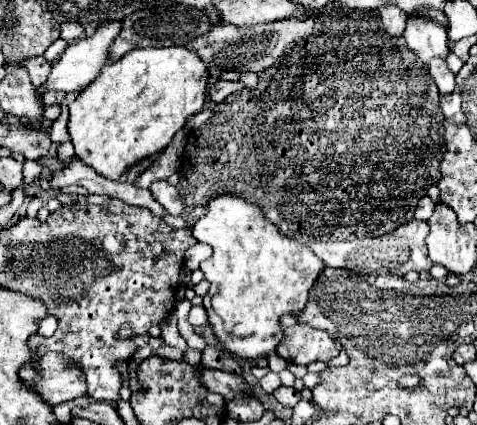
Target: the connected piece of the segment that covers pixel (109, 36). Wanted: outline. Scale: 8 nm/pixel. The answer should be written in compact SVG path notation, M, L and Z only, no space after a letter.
M120 21L114 23L104 23L102 27L96 29L96 33L92 37L80 39L76 43L70 43L68 49L62 53L62 57L52 65L52 73L46 79L46 83L42 85L42 93L46 91L80 91L84 89L90 81L94 81L98 77L98 73L102 71L104 65L108 65L108 45L114 41L114 37L120 31Z

